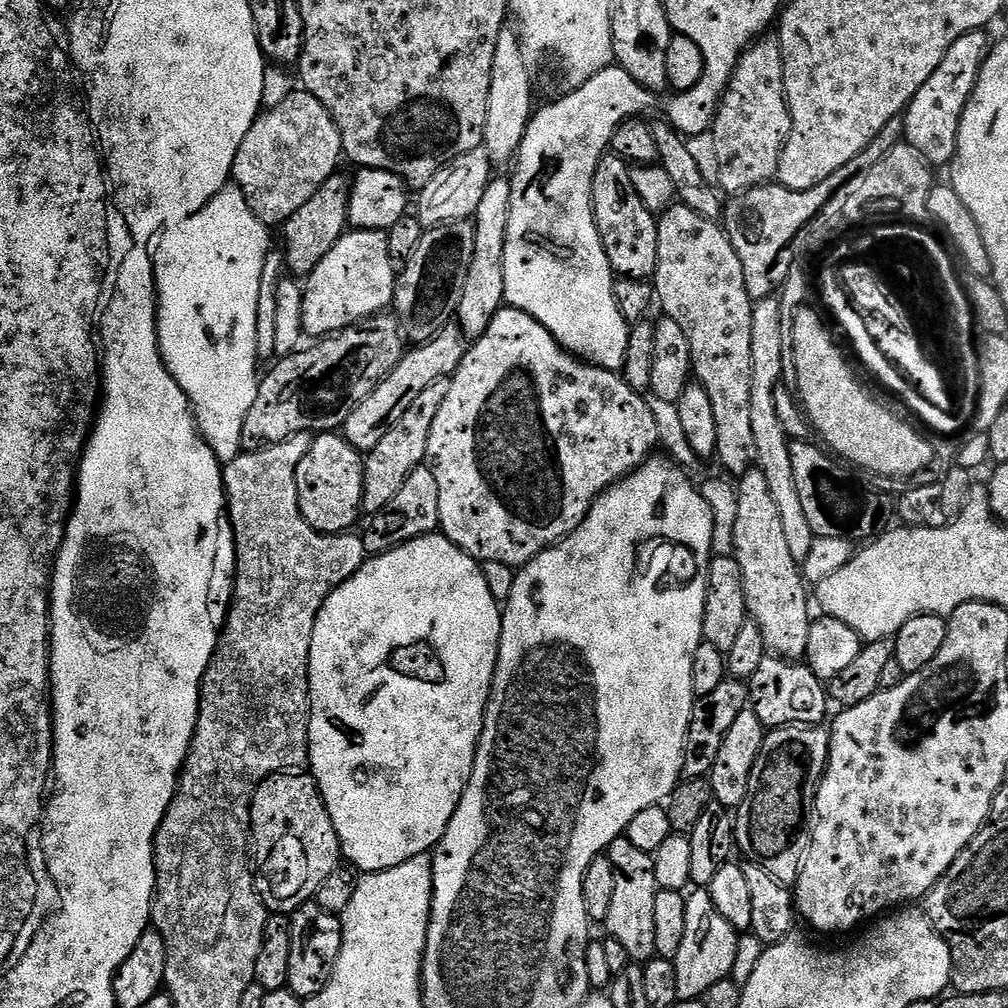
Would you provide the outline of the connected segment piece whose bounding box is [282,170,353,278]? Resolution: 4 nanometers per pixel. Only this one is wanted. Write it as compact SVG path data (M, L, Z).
M338 170L330 178L326 178L322 186L318 186L315 194L299 210L294 210L289 220L284 221L282 251L287 271L293 277L307 278L314 270L314 266L318 266L318 262L322 262L322 258L326 258L326 254L330 254L330 250L334 250L334 246L344 236L349 227L348 207L352 181L351 175L347 176L344 170Z

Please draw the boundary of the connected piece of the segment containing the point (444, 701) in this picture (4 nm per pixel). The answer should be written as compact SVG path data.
M442 534L414 538L394 550L365 559L364 565L326 598L314 622L314 638L310 642L308 762L310 775L316 781L330 814L330 822L334 822L343 859L353 869L367 874L402 866L402 862L410 862L410 858L431 853L446 834L446 826L450 826L450 818L454 818L458 802L474 770L476 747L480 745L484 715L488 709L492 679L498 662L501 615L501 605L494 594L490 594L490 586L486 586L483 567Z

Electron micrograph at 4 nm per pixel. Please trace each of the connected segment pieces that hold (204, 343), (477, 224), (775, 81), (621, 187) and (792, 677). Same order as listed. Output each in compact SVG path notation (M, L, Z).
M229 182L198 214L190 214L190 218L175 221L171 226L165 227L161 231L154 244L152 252L152 269L156 275L156 333L160 343L160 357L164 360L164 365L170 370L174 382L182 386L182 390L188 395L188 403L194 409L196 417L196 427L200 429L200 434L204 441L212 447L214 454L219 458L221 465L228 464L235 456L239 456L242 451L242 426L246 426L246 414L250 414L250 406L254 406L256 389L258 387L258 372L256 376L256 331L254 322L258 322L258 286L262 282L262 266L266 262L270 251L268 245L269 225L260 221L250 210L246 203L246 194L234 182Z
M492 179L486 186L486 194L478 202L474 217L474 259L470 261L470 274L466 274L466 286L458 302L455 319L465 340L475 342L486 334L486 326L504 304L504 259L506 258L506 230L510 222L511 179Z
M765 34L752 43L738 58L732 77L720 98L720 107L712 119L710 129L714 138L714 151L718 154L718 188L724 194L739 194L776 180L782 150L790 138L792 119L784 85L784 63L779 35Z
M615 154L605 155L596 168L590 191L592 212L596 215L598 234L613 273L617 277L625 276L635 280L651 281L656 275L656 267L658 266L658 220L648 209L646 202L642 202L642 198L638 198L638 190L634 190L634 182L630 182L628 161L621 160Z
M769 654L764 657L762 666L754 670L747 685L752 712L758 714L765 729L787 728L794 724L820 726L825 723L824 715L830 707L826 684L808 669L807 663Z

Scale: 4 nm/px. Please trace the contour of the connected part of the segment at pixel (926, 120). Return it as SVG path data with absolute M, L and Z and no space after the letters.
M984 30L962 34L962 38L958 38L958 42L950 46L950 50L946 50L946 58L942 58L938 70L934 70L934 74L926 78L922 90L914 94L914 98L903 113L904 140L914 150L921 152L929 165L948 166L956 156L960 119L966 110L968 100L974 94L980 68L990 51L988 34Z

